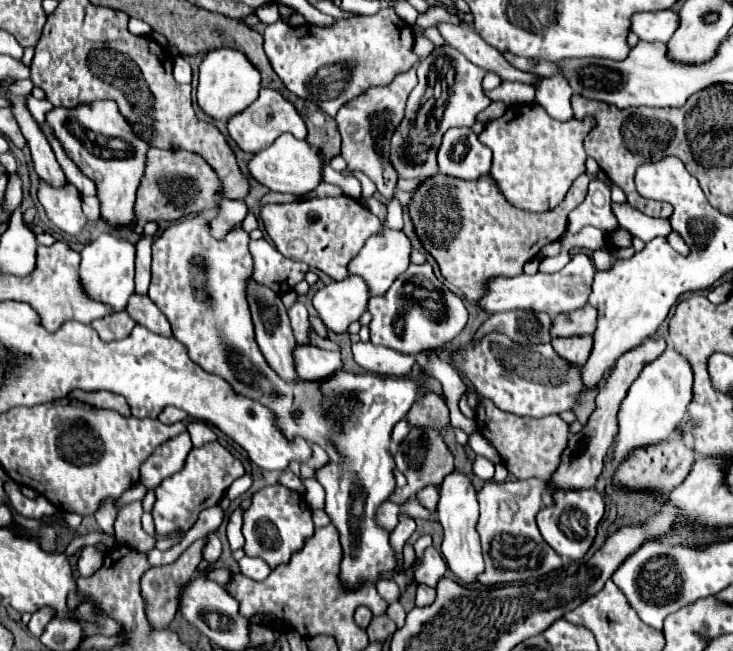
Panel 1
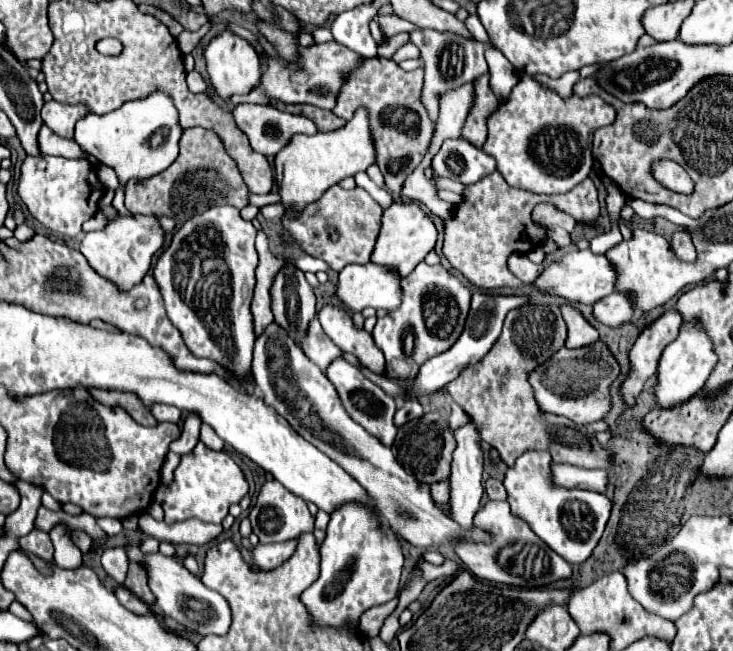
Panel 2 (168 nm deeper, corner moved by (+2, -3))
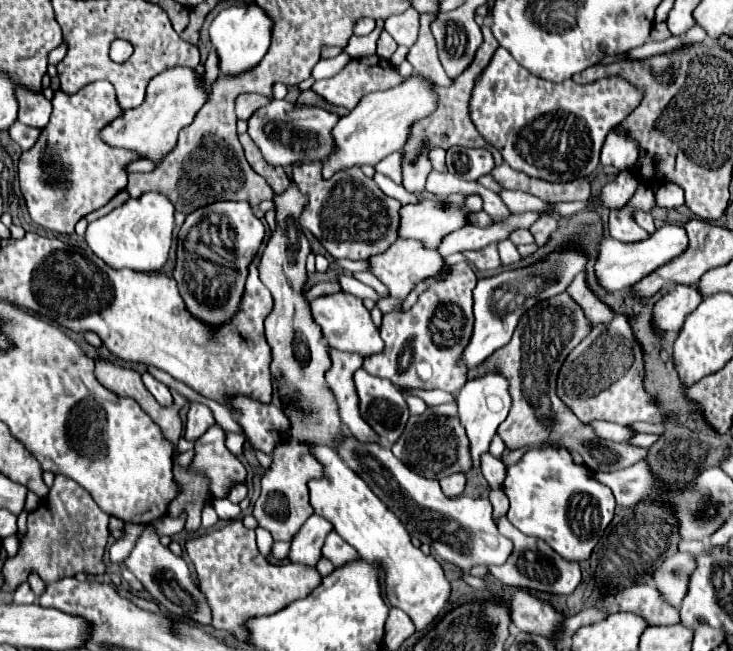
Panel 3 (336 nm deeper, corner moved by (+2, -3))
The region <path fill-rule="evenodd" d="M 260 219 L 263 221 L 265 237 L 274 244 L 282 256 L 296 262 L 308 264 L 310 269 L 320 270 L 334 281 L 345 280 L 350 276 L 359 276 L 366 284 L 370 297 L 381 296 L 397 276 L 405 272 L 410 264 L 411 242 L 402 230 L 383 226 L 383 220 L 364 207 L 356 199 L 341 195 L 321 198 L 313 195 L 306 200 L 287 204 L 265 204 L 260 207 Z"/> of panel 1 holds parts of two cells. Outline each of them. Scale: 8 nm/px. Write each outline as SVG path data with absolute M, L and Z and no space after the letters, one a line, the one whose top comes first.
M313 195L306 200L287 204L265 204L260 207L265 237L282 256L308 264L334 281L348 278L347 265L363 248L366 240L382 233L383 220L356 199L341 195L321 198Z
M383 226L382 233L369 237L361 251L350 260L347 265L348 277L359 276L365 282L370 297L381 296L389 290L390 285L393 285L395 278L409 267L412 253L409 240L402 230Z

